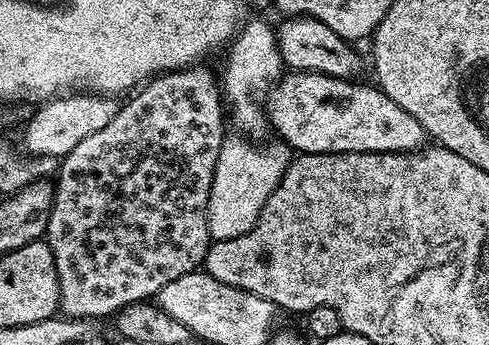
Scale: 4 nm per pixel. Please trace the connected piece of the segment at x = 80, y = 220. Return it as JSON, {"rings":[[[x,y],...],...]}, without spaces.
{"rings":[[[206,66],[182,68],[179,72],[164,72],[161,76],[141,85],[129,97],[127,104],[119,107],[118,113],[96,134],[82,139],[64,157],[56,168],[56,183],[54,184],[54,201],[48,218],[45,241],[52,250],[52,258],[56,262],[56,274],[60,278],[60,302],[58,303],[61,315],[71,320],[93,322],[101,316],[113,317],[120,309],[129,304],[141,304],[157,297],[168,282],[180,278],[180,274],[197,272],[203,267],[206,252],[210,249],[211,238],[208,230],[208,202],[212,190],[212,178],[216,170],[216,158],[220,158],[220,146],[224,139],[224,101],[222,89],[217,75],[214,76]]]}

